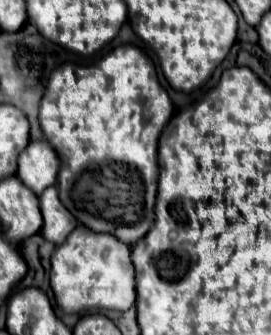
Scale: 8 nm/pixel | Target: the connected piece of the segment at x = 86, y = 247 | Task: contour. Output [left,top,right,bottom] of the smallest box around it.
[51,226,137,314]

